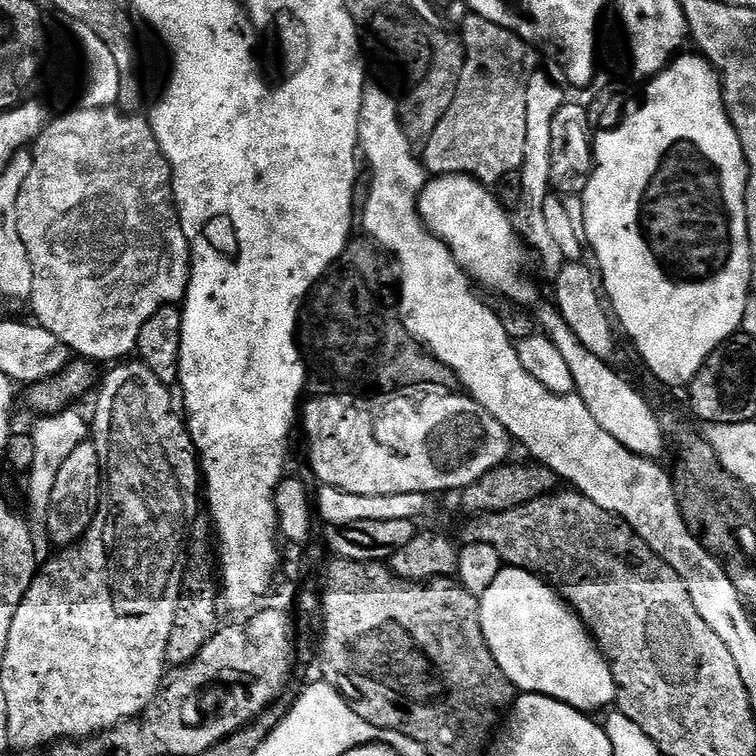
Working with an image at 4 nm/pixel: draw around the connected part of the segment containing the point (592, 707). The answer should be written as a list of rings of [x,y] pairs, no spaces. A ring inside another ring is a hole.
[[[501,567],[498,578],[490,582],[490,590],[479,597],[482,634],[494,654],[494,662],[502,666],[502,674],[510,678],[513,689],[521,693],[537,692],[539,696],[549,696],[561,700],[585,714],[596,714],[599,708],[608,710],[616,702],[616,683],[612,665],[608,663],[600,647],[593,640],[580,617],[568,607],[568,601],[545,584],[540,577],[525,568]]]

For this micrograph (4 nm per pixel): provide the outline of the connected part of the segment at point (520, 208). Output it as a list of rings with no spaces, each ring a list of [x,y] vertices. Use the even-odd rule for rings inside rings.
[[[540,70],[533,71],[528,77],[526,94],[526,143],[523,154],[523,164],[518,173],[520,177],[519,200],[512,212],[513,224],[521,241],[531,250],[536,250],[544,268],[549,274],[560,271],[565,258],[560,253],[560,247],[547,229],[545,202],[551,195],[550,180],[550,124],[554,114],[566,102],[563,90],[553,80]]]

